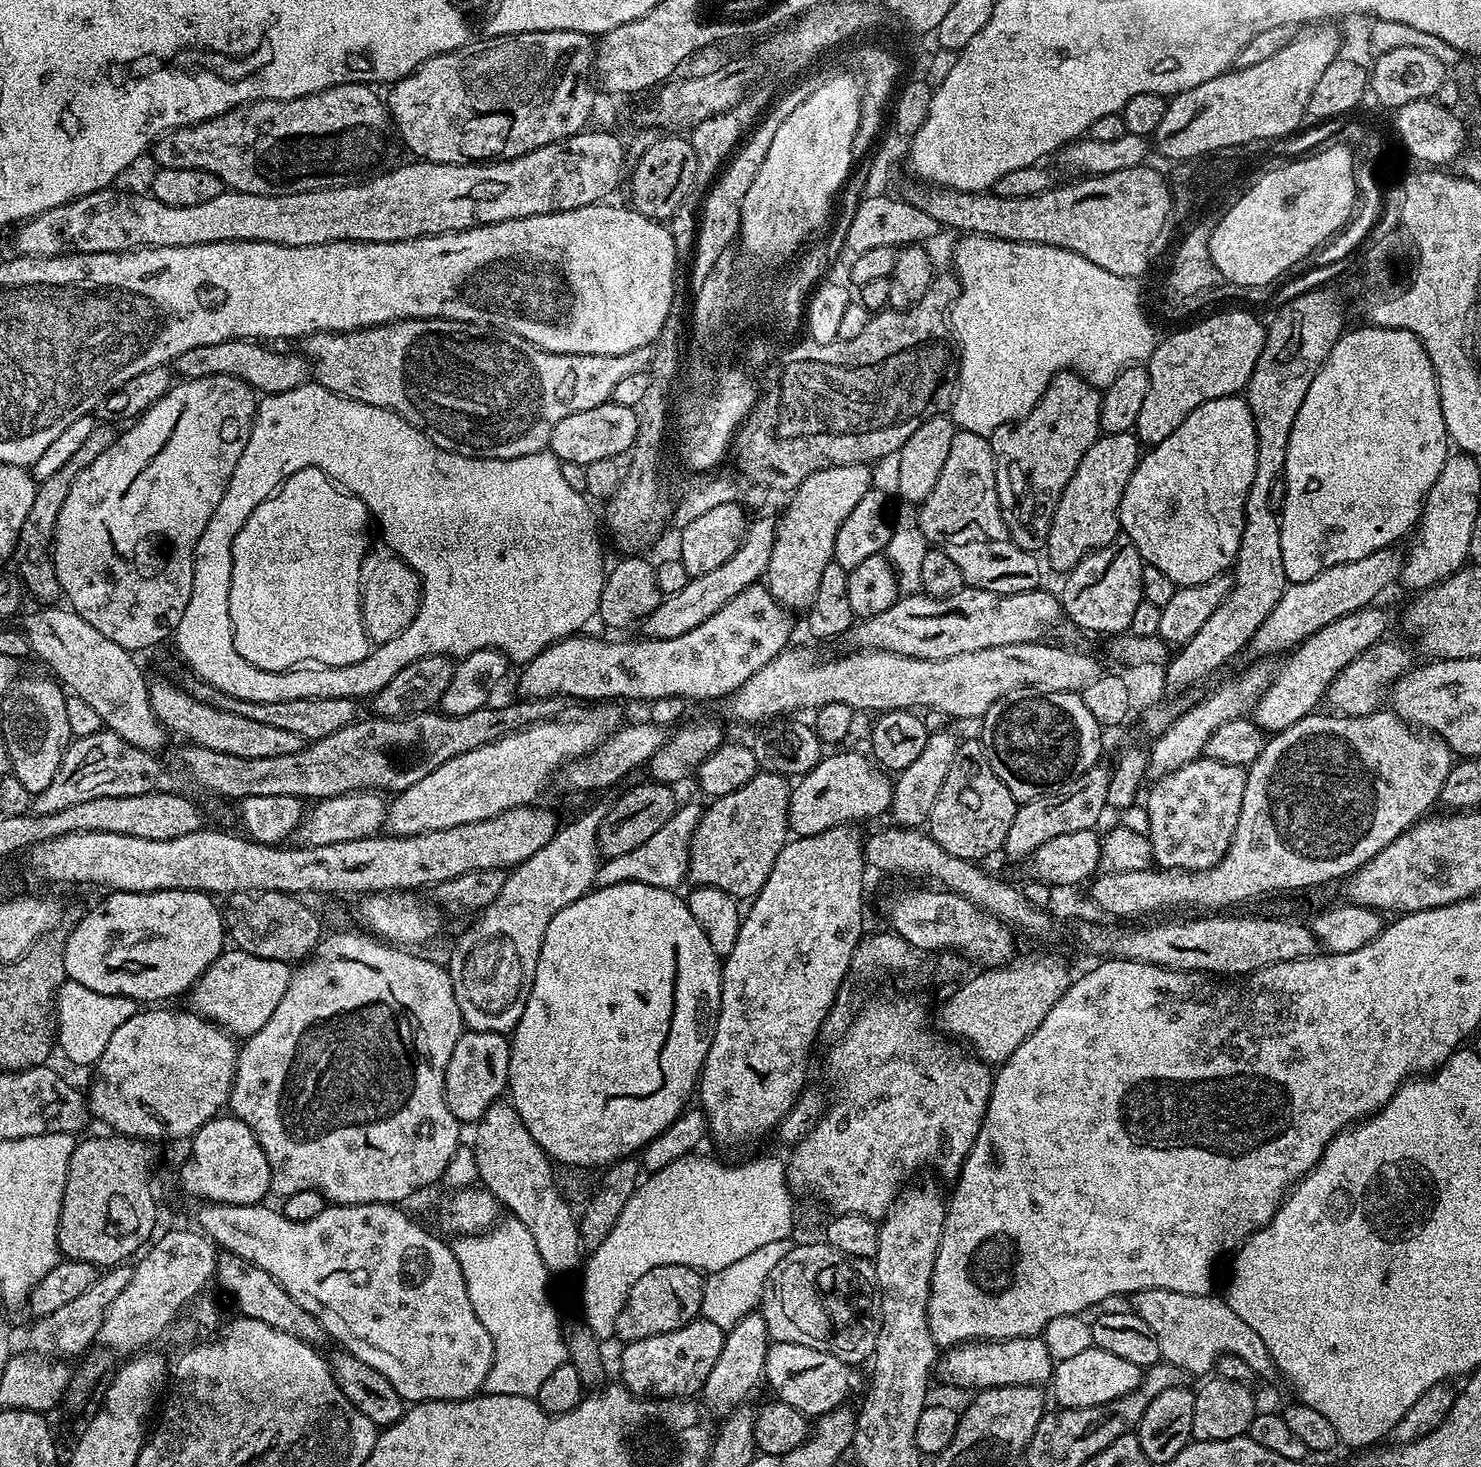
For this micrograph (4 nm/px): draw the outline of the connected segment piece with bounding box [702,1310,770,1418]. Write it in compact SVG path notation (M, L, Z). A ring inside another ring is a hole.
M756 1310L746 1314L726 1332L722 1342L722 1354L718 1354L718 1362L714 1362L710 1378L706 1378L702 1389L702 1397L704 1396L702 1404L707 1411L709 1408L716 1418L723 1418L736 1405L745 1403L749 1399L752 1387L758 1382L761 1383L769 1343L768 1327L763 1315Z

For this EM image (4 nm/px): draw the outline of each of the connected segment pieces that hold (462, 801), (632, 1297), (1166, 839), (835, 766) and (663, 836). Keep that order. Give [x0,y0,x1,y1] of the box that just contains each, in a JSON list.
[[386,702,621,836],[615,1264,705,1342],[1146,758,1246,872],[788,752,894,837],[595,803,701,890]]

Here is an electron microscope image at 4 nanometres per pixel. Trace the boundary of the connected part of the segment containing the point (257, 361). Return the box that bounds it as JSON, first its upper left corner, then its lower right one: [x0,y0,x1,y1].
[172,340,310,395]

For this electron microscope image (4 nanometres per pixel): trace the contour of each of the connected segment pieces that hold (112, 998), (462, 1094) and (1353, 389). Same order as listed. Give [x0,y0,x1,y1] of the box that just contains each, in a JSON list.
[[54,979,138,1066],[444,1030,510,1126],[1279,328,1450,584]]

